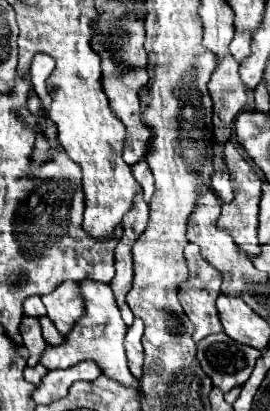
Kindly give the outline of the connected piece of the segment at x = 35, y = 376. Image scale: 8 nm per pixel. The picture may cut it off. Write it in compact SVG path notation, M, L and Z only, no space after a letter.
M38 364L38 366L34 366L34 368L26 368L26 370L24 370L24 378L26 378L30 384L38 386L38 382L42 380L42 376L44 376L46 372L48 372L48 370L46 370L42 364Z

